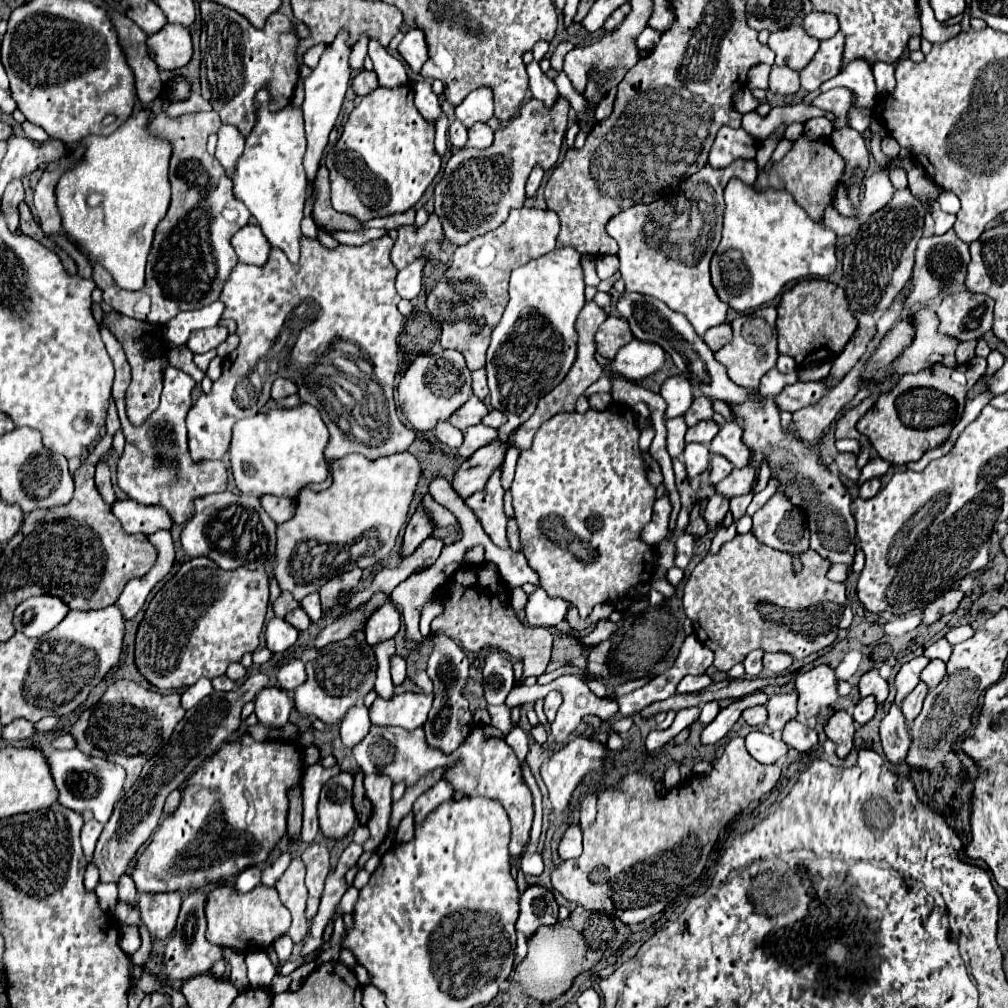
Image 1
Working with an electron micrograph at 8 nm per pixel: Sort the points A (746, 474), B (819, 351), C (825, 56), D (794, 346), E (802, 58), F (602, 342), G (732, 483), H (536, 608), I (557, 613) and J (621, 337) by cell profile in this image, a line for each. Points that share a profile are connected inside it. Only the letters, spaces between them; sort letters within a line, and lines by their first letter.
A G
B D
C
E
F J
H I

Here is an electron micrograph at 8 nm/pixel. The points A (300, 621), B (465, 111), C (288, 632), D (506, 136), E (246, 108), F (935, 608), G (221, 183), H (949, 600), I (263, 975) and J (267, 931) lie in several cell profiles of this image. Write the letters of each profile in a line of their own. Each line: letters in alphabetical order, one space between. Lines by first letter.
A
B
C
D
E
F H
G
I
J

